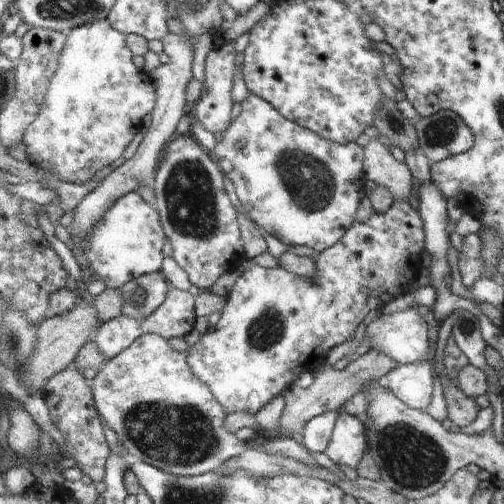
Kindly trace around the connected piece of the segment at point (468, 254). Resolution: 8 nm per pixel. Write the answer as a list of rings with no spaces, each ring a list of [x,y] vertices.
[[[478,233],[468,234],[462,240],[462,248],[458,252],[458,270],[462,283],[470,288],[476,280],[483,277],[484,262],[480,258],[481,239]]]

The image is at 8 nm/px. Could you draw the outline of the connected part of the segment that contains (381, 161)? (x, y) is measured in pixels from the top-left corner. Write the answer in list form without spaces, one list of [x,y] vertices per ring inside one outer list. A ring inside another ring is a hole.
[[[372,137],[370,144],[363,148],[364,173],[366,179],[378,186],[386,186],[395,200],[413,198],[413,182],[408,166],[398,162],[378,137]]]

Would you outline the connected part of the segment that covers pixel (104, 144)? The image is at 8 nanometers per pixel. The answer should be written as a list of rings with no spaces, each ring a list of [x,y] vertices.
[[[94,20],[94,22],[90,22],[90,24],[82,24],[82,26],[78,26],[67,32],[64,48],[62,48],[60,58],[58,58],[56,72],[54,72],[54,76],[50,78],[50,82],[48,82],[48,87],[46,88],[46,94],[44,94],[43,97],[44,103],[42,104],[42,110],[40,110],[40,112],[36,114],[36,118],[28,124],[28,128],[26,128],[26,132],[24,132],[24,138],[22,138],[23,144],[26,146],[28,160],[32,162],[32,164],[36,164],[36,166],[40,166],[40,168],[52,172],[54,179],[78,185],[90,181],[90,178],[92,178],[98,170],[102,170],[102,168],[108,166],[108,164],[112,165],[112,162],[122,156],[122,152],[126,150],[126,146],[134,140],[136,132],[142,128],[144,116],[152,113],[156,101],[153,80],[150,74],[144,70],[138,70],[138,68],[132,64],[132,52],[126,48],[125,39],[126,35],[124,33],[118,32],[115,28],[110,28],[110,22],[108,22],[108,20]]]

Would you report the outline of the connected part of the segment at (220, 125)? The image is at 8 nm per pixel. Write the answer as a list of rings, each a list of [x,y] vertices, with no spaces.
[[[222,40],[222,46],[211,51],[206,58],[206,65],[204,66],[204,84],[203,94],[200,100],[191,108],[194,117],[193,122],[198,122],[204,128],[215,134],[220,132],[223,134],[228,129],[231,122],[230,112],[232,112],[233,102],[230,96],[232,90],[232,83],[234,80],[234,72],[236,72],[236,62],[234,58],[237,55],[234,51],[235,42],[226,42]]]

